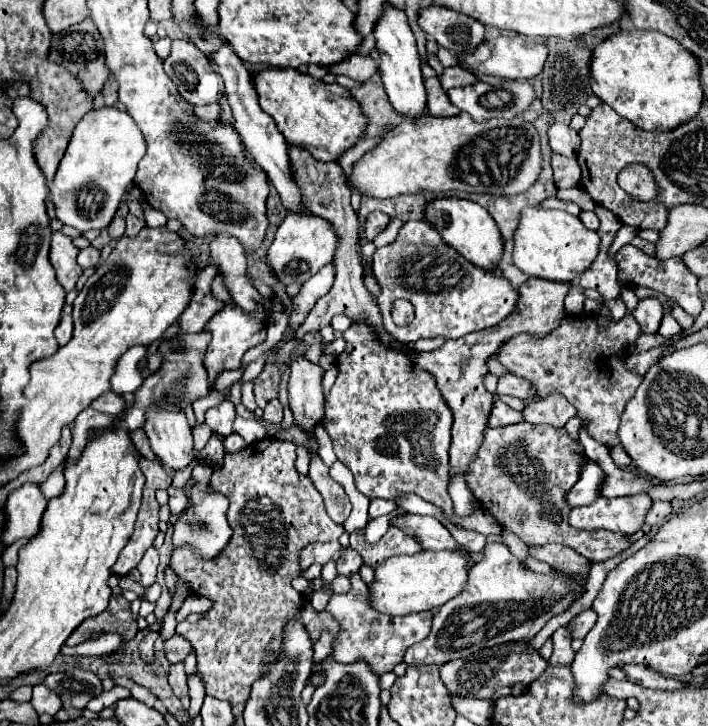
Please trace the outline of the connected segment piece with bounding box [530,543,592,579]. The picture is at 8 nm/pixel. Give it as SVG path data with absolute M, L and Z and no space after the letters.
M550 543L544 547L534 547L534 549L530 549L530 555L536 557L538 561L544 561L544 563L568 573L568 575L580 575L582 579L590 573L590 565L592 565L590 559L582 557L574 549L556 545L556 543Z

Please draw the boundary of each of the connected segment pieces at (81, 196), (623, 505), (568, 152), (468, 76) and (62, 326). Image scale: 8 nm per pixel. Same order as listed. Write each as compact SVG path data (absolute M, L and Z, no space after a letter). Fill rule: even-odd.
M116 107L88 111L76 125L50 187L50 197L56 203L56 217L78 231L108 227L128 185L132 185L136 177L136 167L144 153L146 139L126 111Z
M648 495L634 497L600 497L588 507L576 507L570 511L570 525L588 531L608 529L622 535L632 535L644 525L644 515L650 509L652 499Z
M554 123L552 135L550 135L550 145L552 145L554 153L566 155L566 157L576 157L578 149L580 149L580 135L564 123Z
M454 65L454 67L444 69L444 75L440 77L440 81L442 81L444 89L452 89L452 87L462 87L462 85L474 85L474 83L478 83L478 77L470 71L466 71L464 67Z
M64 315L64 317L62 317L62 321L58 323L56 331L54 331L58 345L66 345L66 343L70 341L72 329L74 329L74 325L72 325L72 317L70 317L70 315Z

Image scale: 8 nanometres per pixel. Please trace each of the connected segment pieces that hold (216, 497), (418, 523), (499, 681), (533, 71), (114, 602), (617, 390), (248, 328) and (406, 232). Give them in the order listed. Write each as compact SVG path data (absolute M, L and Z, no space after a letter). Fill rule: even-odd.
M198 463L192 469L194 483L192 483L190 493L188 493L190 503L188 503L186 511L174 523L174 535L172 535L174 547L186 547L188 545L202 559L214 559L214 557L218 557L226 549L226 545L230 543L230 539L232 539L232 527L226 521L228 499L222 493L218 493L218 491L212 489L212 485L210 485L212 471L214 469L210 465L206 465L206 463Z
M402 513L394 519L390 519L390 525L402 529L408 537L416 539L424 549L452 549L458 547L450 531L436 521L434 517L414 515L414 513Z
M512 641L502 643L490 649L482 649L470 657L462 657L456 661L448 661L440 667L440 677L444 677L444 683L448 691L456 691L458 695L472 695L478 699L492 699L496 689L500 687L512 687L514 683L532 683L536 677L540 677L546 669L546 661L540 657L536 649L528 649L530 641Z
M498 35L494 39L484 39L472 53L460 57L460 63L466 63L468 69L482 75L496 75L506 79L532 79L542 71L546 55L548 55L548 49L540 41L532 41L528 37Z
M112 595L108 609L96 617L88 617L86 621L82 621L76 627L76 631L72 631L72 635L66 639L66 645L78 645L96 631L104 631L104 633L114 631L120 633L124 641L130 641L138 633L136 621L132 619L130 613L130 601L126 601L122 595Z
M590 313L566 315L562 323L544 337L520 333L504 341L496 351L496 359L512 375L526 379L534 387L536 393L528 401L542 401L550 393L564 395L584 423L582 429L594 441L612 449L620 443L616 439L616 427L620 425L624 405L642 383L642 377L626 367L628 347L642 335L644 331L632 315L620 321L608 317L606 325L600 325L598 317Z
M228 303L220 313L216 313L212 317L212 321L208 321L206 329L212 331L212 341L208 345L206 361L204 361L204 365L208 365L210 387L212 387L212 381L214 381L216 373L220 373L224 369L240 369L242 355L250 347L266 341L266 327L260 327L258 323L252 323L252 319L248 319L248 315L244 315L244 311L240 311L240 307L236 307L234 303Z
M408 221L408 223L404 223L404 227L398 233L398 239L392 245L376 249L376 253L372 257L372 273L376 275L378 283L382 285L382 293L376 301L378 301L378 307L380 307L384 329L394 339L398 339L402 343L414 343L420 337L426 337L426 339L428 337L460 339L468 333L494 327L500 321L504 321L516 309L516 303L518 303L518 297L520 297L518 291L512 287L512 283L506 277L500 277L496 273L490 273L490 271L484 271L484 269L476 267L474 263L470 263L468 259L458 255L452 247L448 247L428 221ZM396 299L408 299L414 305L416 317L404 329L396 327L392 317L390 317L390 309L392 309L392 303Z

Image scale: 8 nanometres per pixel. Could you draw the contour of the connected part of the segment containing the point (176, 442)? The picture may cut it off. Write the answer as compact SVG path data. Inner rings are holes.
M148 411L144 431L164 467L180 471L196 459L192 429L182 411Z

